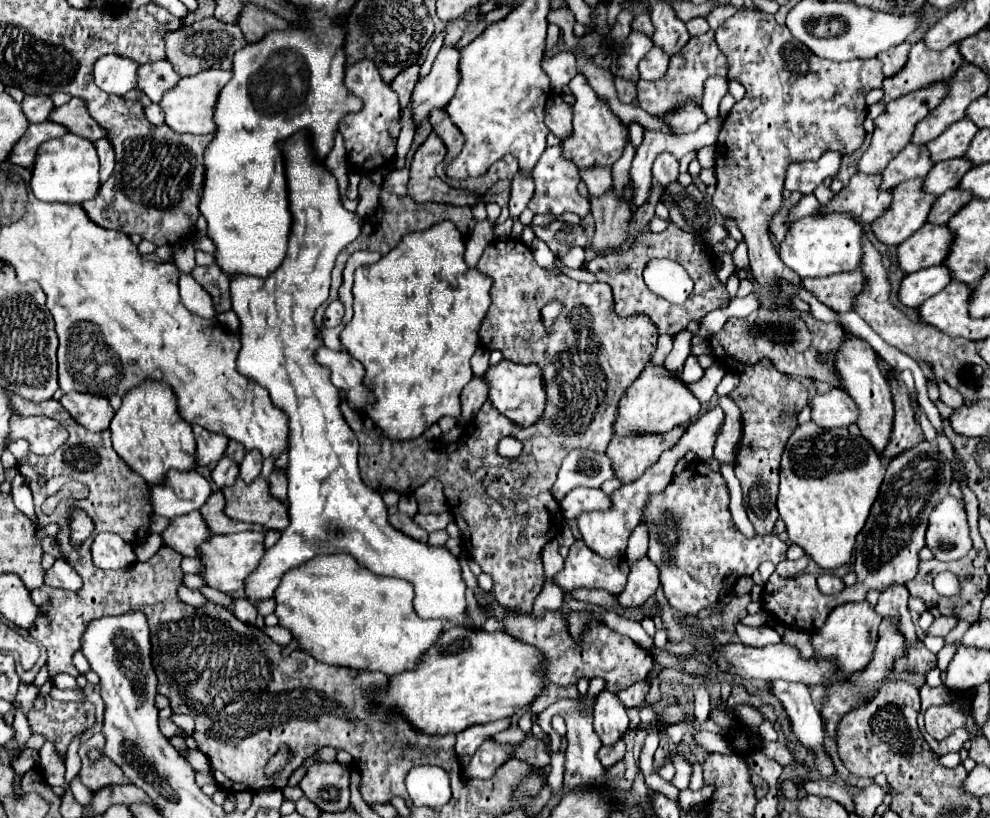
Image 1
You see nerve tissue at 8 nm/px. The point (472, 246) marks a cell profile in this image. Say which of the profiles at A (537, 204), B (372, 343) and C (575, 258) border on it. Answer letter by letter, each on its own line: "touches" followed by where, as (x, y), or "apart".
A: apart
B: touches (464, 255)
C: apart

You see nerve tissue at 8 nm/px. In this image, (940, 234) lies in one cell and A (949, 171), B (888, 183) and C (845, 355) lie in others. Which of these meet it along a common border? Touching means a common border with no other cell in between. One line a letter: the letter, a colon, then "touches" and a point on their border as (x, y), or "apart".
A: apart
B: apart
C: apart

